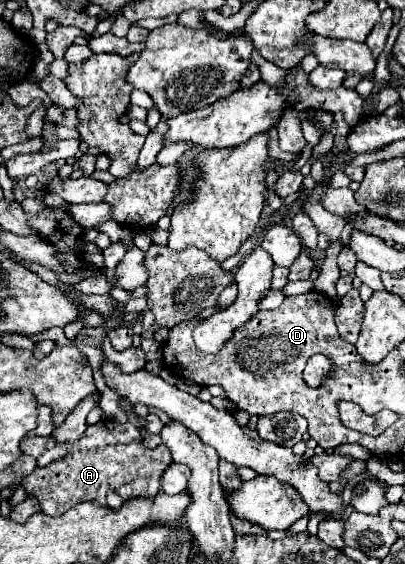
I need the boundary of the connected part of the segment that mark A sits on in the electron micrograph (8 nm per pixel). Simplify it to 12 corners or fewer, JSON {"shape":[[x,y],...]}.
{"shape":[[133,423],[89,425],[23,489],[47,515],[159,493],[171,465]]}

